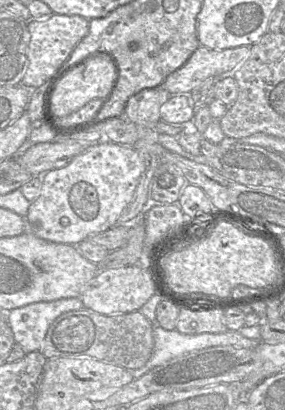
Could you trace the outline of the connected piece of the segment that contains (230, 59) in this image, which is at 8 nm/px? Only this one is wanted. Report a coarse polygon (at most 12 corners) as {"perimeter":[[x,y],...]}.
{"perimeter":[[200,45],[158,87],[189,94],[209,77],[231,76],[250,46]]}

